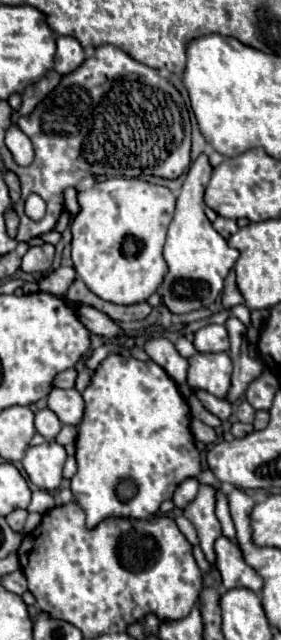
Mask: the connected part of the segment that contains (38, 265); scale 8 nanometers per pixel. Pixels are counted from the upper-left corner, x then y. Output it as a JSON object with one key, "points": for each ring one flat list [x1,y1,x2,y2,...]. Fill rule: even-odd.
{"points":[[42,245,42,247,30,247,28,249,28,253,24,255,24,259,22,259,22,271,26,271,26,273,36,273,36,271,40,271,40,273,44,273,44,271,48,271,50,267,52,267,52,261,54,261,54,245]]}

